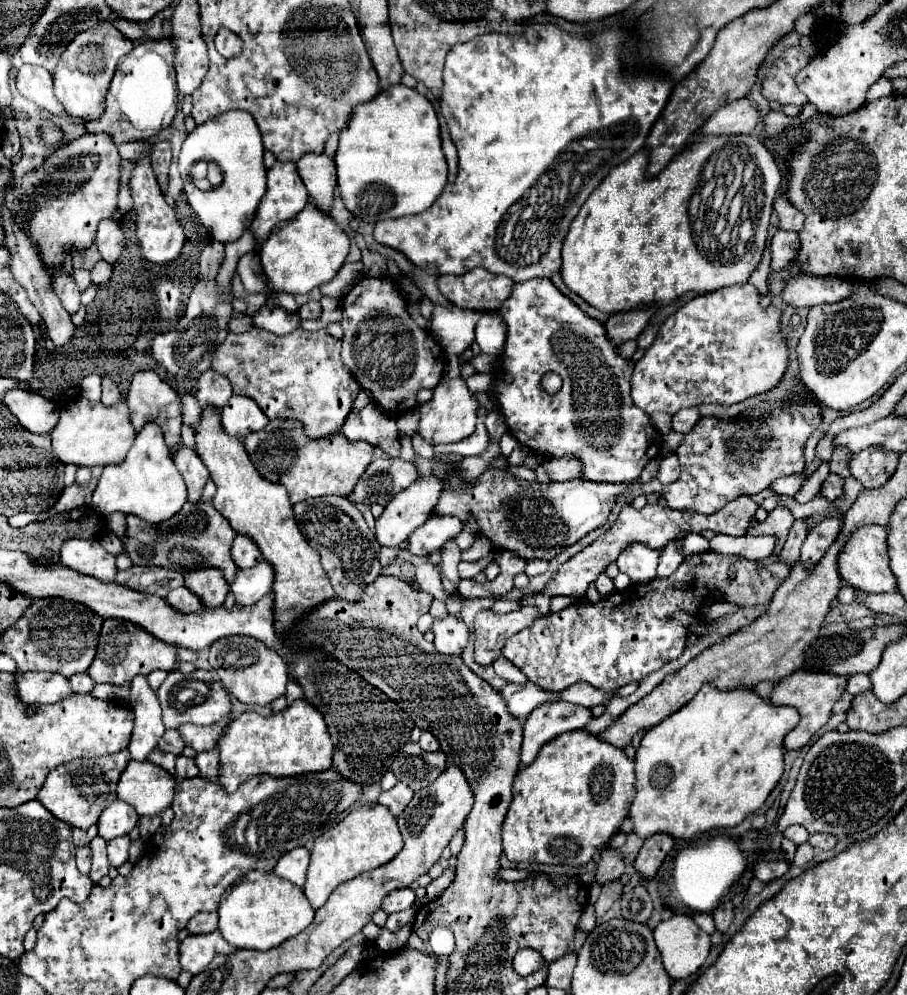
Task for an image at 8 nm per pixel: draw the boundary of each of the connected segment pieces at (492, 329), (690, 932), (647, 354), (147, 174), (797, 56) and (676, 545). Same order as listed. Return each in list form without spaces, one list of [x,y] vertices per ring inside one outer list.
[[[486,313],[476,325],[476,343],[480,345],[482,353],[498,355],[504,345],[504,331],[506,325],[498,313]]]
[[[686,915],[660,921],[654,929],[654,939],[664,969],[672,979],[684,979],[696,973],[710,953],[710,935]]]
[[[750,283],[722,287],[714,293],[694,297],[670,315],[658,329],[654,343],[644,351],[632,373],[632,401],[646,413],[664,411],[674,415],[682,407],[698,407],[702,403],[732,405],[746,397],[772,389],[784,375],[788,365],[788,345],[780,331],[780,311],[758,305],[760,293]]]
[[[142,157],[136,159],[136,171],[132,171],[130,185],[132,185],[132,199],[134,199],[134,211],[136,211],[136,227],[140,229],[140,247],[146,259],[150,261],[172,261],[178,257],[182,245],[184,245],[184,231],[174,215],[174,209],[164,201],[164,195],[156,183],[156,175],[150,167],[150,159]]]
[[[790,47],[768,71],[762,83],[762,95],[768,101],[778,101],[780,105],[804,105],[808,99],[796,87],[796,73],[806,67],[810,57],[800,47]]]
[[[674,539],[668,543],[664,549],[660,549],[660,559],[658,559],[658,577],[668,577],[676,571],[676,567],[682,563],[682,539]]]

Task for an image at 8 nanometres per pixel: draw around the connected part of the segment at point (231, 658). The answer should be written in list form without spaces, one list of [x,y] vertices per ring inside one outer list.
[[[232,635],[216,641],[210,647],[210,665],[216,671],[222,685],[228,689],[228,693],[242,703],[256,703],[256,705],[272,703],[276,697],[280,697],[286,691],[286,683],[290,679],[284,657],[268,649],[264,643],[256,641],[254,637]]]

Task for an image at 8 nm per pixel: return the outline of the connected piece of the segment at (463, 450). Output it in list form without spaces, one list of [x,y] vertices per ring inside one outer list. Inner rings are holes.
[[[480,405],[478,407],[478,421],[476,421],[476,431],[474,435],[470,435],[468,439],[456,443],[456,445],[446,445],[446,447],[434,447],[434,453],[460,453],[462,457],[476,457],[476,455],[482,455],[488,451],[490,443],[492,443],[492,437],[488,435],[486,427],[484,427],[484,421],[486,421],[486,415],[490,411]]]

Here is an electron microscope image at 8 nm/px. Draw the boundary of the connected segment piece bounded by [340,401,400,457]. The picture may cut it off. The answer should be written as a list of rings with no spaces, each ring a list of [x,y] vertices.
[[[370,401],[360,411],[350,411],[348,421],[344,421],[344,427],[340,429],[350,441],[364,439],[382,451],[386,451],[390,457],[398,457],[400,445],[398,445],[398,427],[396,419],[378,407],[374,401]]]

